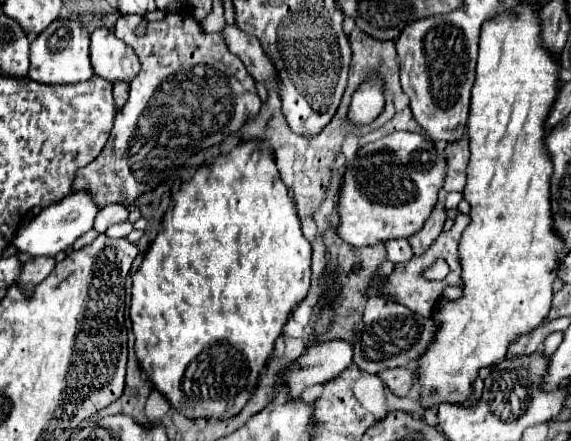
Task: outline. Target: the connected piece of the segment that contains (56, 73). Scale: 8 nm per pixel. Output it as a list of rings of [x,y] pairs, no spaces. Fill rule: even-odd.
[[[56,20],[48,26],[48,30],[44,30],[44,34],[38,34],[38,38],[30,44],[30,72],[28,72],[28,76],[36,82],[42,82],[42,84],[76,84],[76,82],[84,82],[86,78],[94,76],[94,70],[90,66],[88,46],[90,46],[90,34],[80,22]]]

